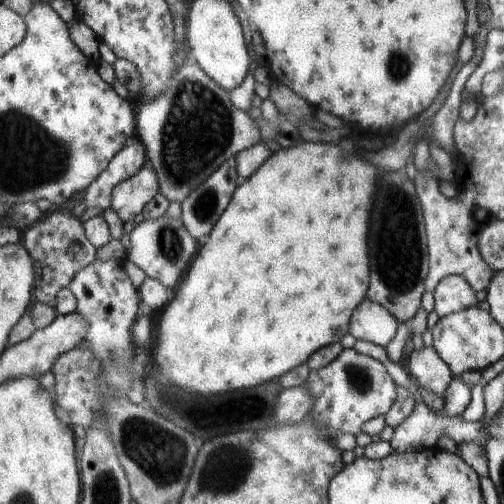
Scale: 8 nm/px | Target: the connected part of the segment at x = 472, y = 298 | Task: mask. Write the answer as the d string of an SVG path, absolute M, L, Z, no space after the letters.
M458 275L443 278L434 289L433 295L433 311L439 317L463 311L479 303L475 290Z

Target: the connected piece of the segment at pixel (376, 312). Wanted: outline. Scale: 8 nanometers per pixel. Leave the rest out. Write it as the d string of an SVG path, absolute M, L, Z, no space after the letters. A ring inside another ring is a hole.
M364 299L352 313L349 322L349 333L358 341L368 341L375 345L385 348L385 346L394 338L398 337L400 323L378 303Z

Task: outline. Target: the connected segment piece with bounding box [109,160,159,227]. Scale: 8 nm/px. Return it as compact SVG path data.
M147 160L133 176L117 184L111 192L109 207L127 227L139 220L144 206L159 192L159 184L152 165Z

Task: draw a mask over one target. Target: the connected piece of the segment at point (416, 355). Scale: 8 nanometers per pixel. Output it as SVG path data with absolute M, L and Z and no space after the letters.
M434 347L414 349L408 360L409 374L430 392L443 395L454 379L450 367L438 356Z

